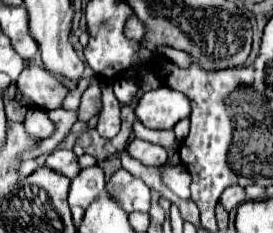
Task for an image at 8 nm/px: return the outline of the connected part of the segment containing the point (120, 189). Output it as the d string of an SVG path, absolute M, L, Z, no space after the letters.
M118 170L110 182L106 184L106 190L110 190L110 194L114 194L114 198L118 198L122 202L122 208L126 212L148 212L150 210L150 188L144 184L144 180L132 176L128 170Z

